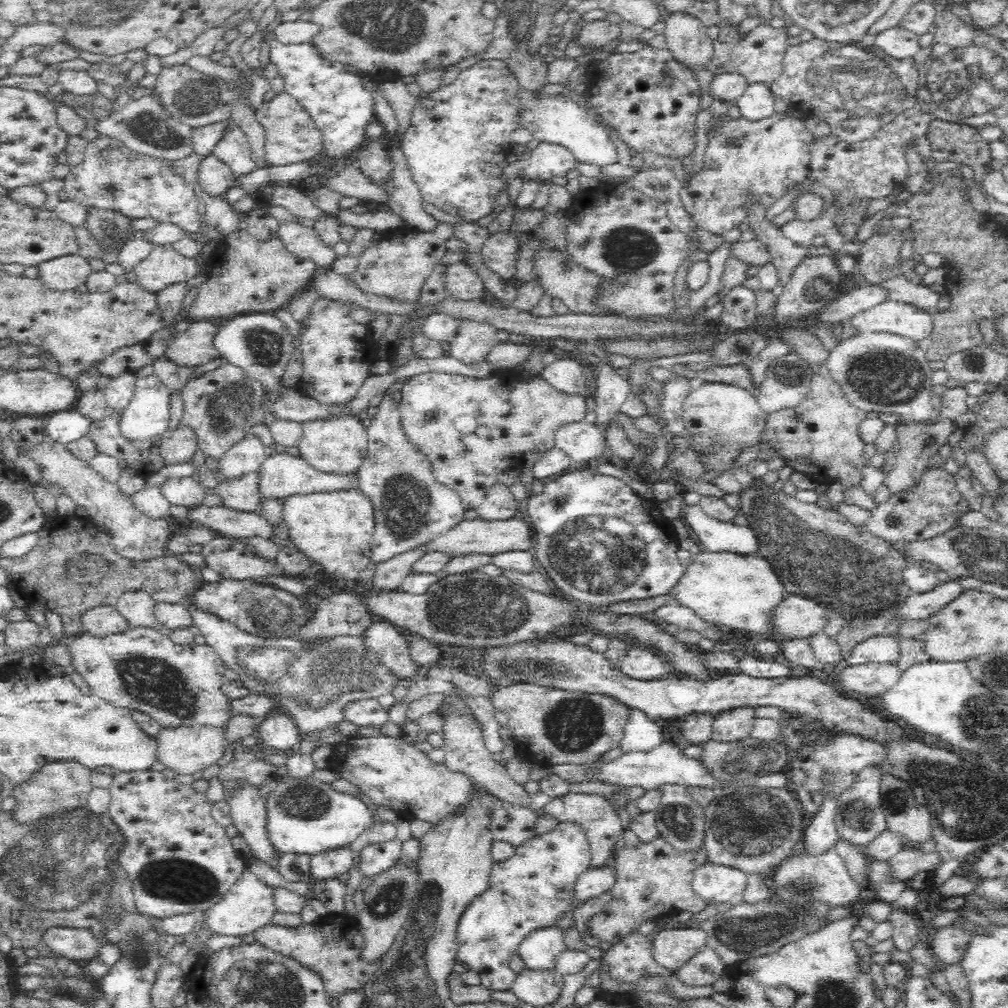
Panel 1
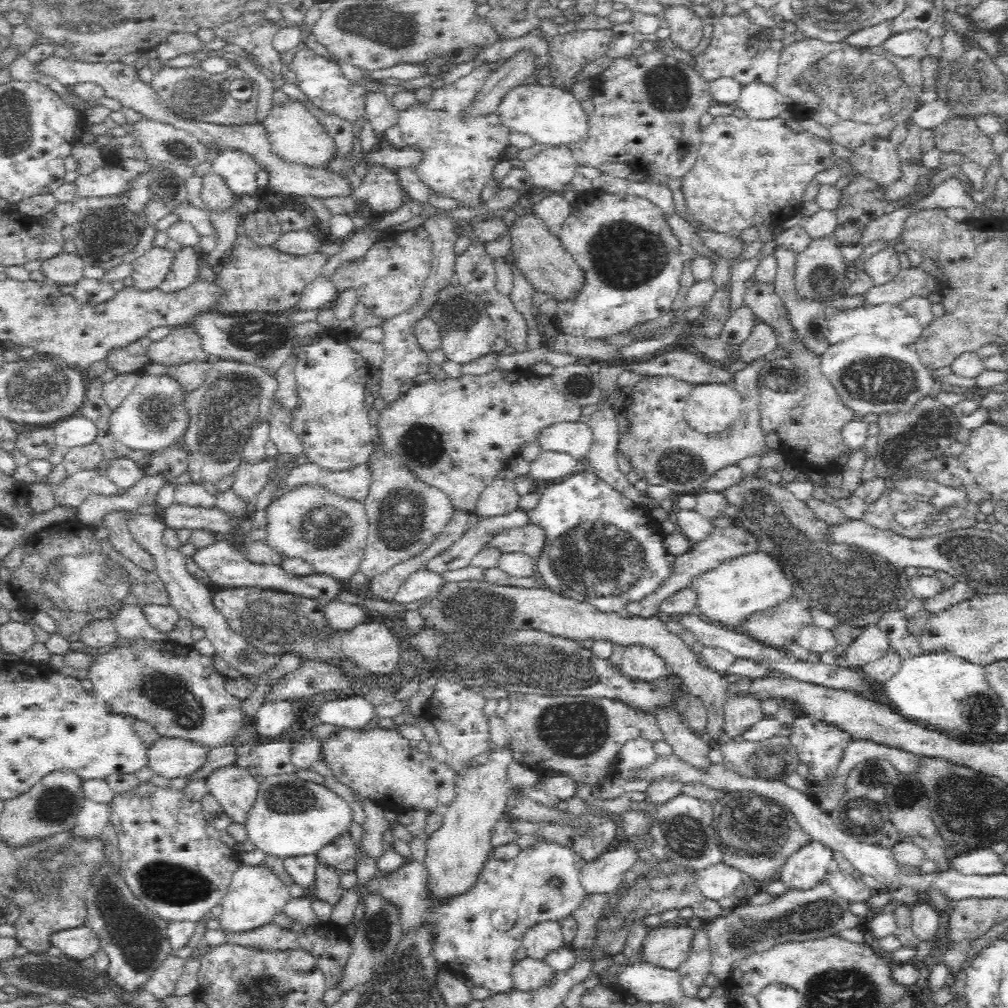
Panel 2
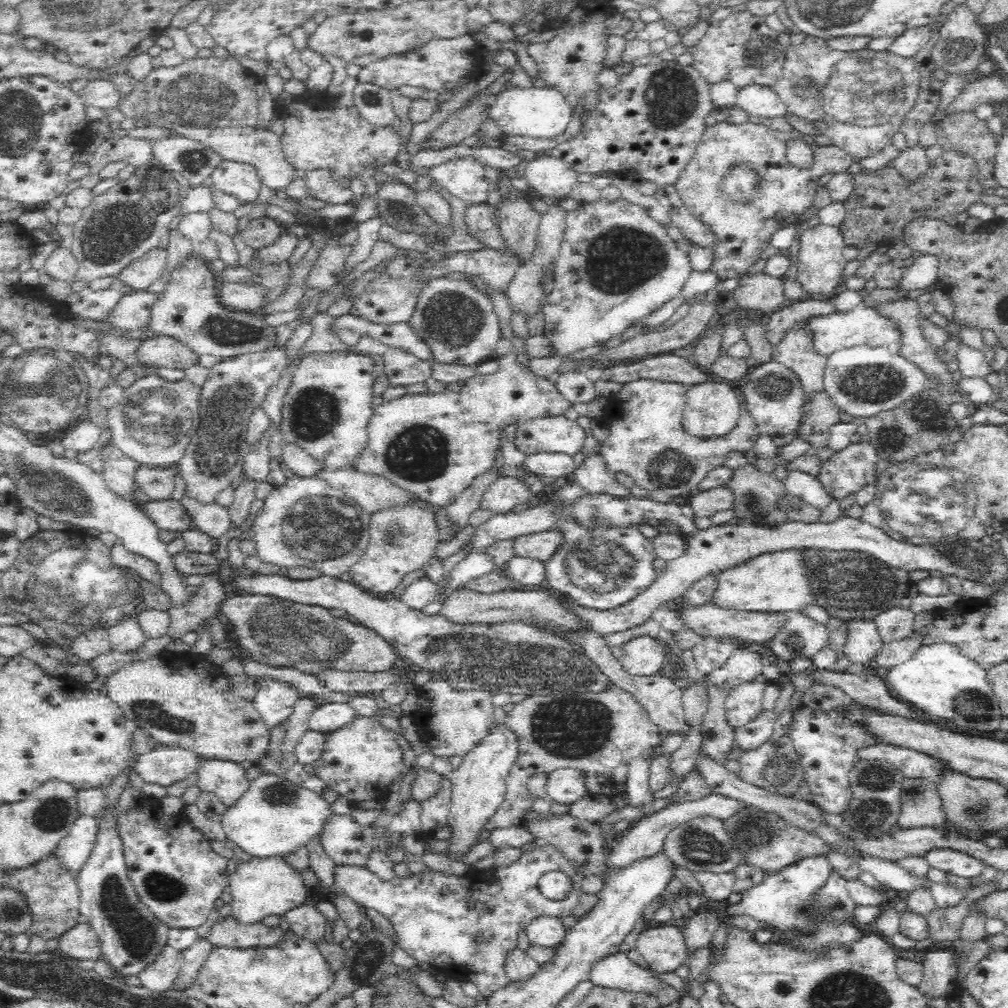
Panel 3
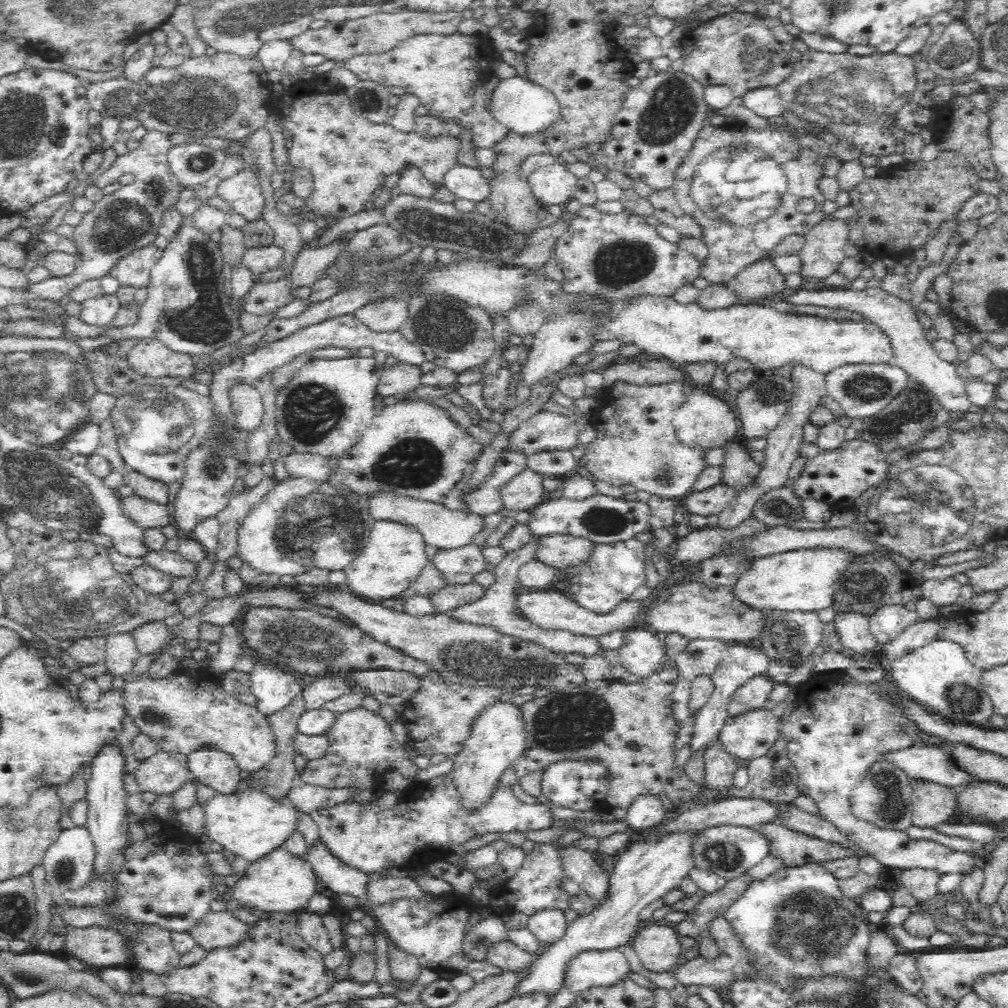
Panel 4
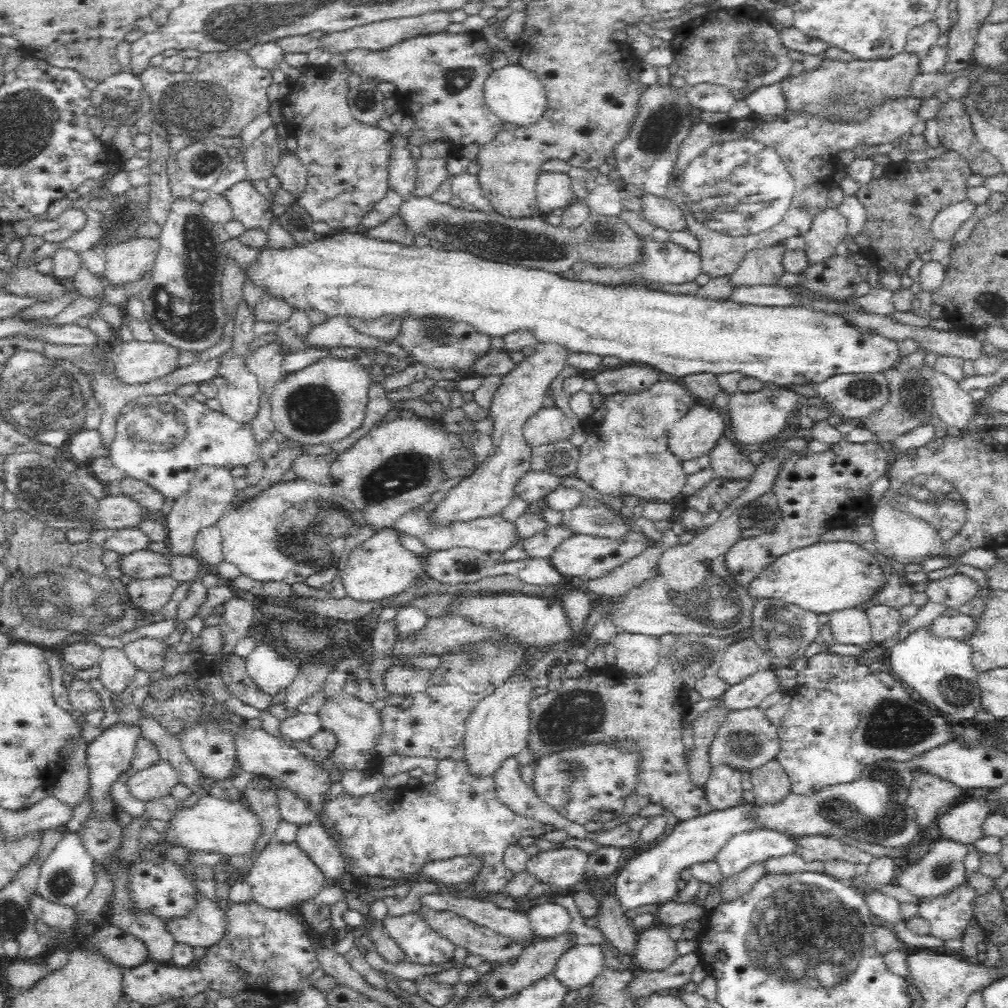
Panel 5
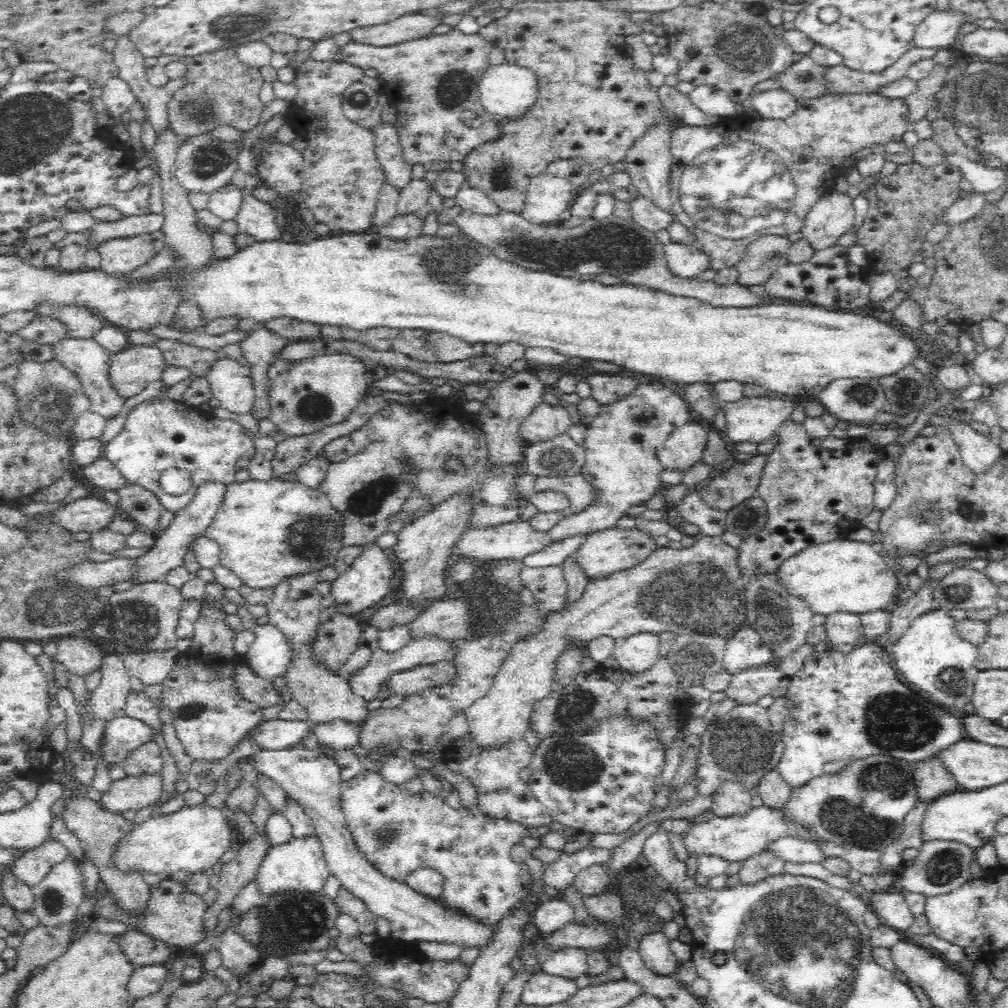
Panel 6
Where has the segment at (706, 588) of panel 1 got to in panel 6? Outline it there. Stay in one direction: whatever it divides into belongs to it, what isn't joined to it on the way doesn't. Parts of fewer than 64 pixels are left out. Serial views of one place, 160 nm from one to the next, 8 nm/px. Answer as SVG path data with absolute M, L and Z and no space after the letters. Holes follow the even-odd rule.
M840 538L823 542L816 546L809 546L800 552L787 558L774 572L775 582L783 589L783 592L807 604L816 614L828 616L835 612L849 612L862 614L884 608L890 598L897 593L898 580L888 564L884 563L882 553L874 550L866 541L851 541L848 538Z

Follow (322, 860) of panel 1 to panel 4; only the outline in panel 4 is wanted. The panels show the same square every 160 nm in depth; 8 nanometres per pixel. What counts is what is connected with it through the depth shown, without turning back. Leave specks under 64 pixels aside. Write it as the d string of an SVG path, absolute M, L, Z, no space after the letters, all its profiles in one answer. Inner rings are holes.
M451 775L438 776L434 780L428 781L413 781L400 793L400 796L399 803L392 809L381 810L373 803L359 805L358 803L345 802L334 807L314 810L308 814L318 826L322 843L327 847L332 857L373 875L387 867L406 867L414 870L417 867L425 867L428 862L444 860L448 854L460 849L465 841L477 835L498 831L525 833L530 830L544 830L551 828L555 819L549 804L524 804L516 798L511 790L507 790L502 785L494 794L492 802L484 810L480 810L478 814L463 813Z

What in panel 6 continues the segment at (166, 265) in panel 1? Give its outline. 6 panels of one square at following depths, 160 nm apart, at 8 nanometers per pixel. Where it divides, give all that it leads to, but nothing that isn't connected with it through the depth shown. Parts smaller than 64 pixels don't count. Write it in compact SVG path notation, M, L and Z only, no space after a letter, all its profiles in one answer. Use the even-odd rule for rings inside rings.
M162 230L130 238L117 238L100 244L100 270L108 277L130 274L146 264L153 256L164 249Z

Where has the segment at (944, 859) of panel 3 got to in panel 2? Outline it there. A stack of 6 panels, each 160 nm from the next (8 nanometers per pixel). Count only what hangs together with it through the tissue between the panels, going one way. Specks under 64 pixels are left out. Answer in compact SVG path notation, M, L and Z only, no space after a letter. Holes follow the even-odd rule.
M990 847L957 855L951 865L958 872L968 876L992 876L1002 874L1006 870L1006 864L1002 862L1002 858Z

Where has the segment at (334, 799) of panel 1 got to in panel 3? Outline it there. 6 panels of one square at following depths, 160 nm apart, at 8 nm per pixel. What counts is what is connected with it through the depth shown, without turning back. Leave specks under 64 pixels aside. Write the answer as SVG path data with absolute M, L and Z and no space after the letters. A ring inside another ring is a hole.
M266 774L251 782L246 795L226 815L221 826L227 838L252 857L281 858L318 841L334 816L331 805L318 792L282 775Z

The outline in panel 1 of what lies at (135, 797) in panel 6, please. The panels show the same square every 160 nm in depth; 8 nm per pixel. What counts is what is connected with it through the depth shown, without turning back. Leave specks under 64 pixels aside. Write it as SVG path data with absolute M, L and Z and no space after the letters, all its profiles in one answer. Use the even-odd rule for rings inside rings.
M174 726L161 728L157 734L158 760L163 762L168 769L172 769L180 775L193 775L202 772L212 764L216 764L226 746L230 744L224 727L220 726Z

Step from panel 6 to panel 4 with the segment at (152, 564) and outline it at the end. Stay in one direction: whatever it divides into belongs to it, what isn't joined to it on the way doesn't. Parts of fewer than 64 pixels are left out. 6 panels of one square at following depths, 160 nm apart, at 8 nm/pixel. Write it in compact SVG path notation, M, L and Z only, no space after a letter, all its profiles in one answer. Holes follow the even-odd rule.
M355 315L338 316L330 318L325 322L299 329L290 334L287 338L273 341L251 354L228 362L226 365L218 366L211 372L210 388L210 419L209 426L205 428L207 432L199 440L199 444L190 450L184 462L184 474L182 474L181 487L177 497L172 502L171 509L175 525L180 532L188 534L200 518L206 516L217 516L226 508L228 501L232 497L232 487L238 480L238 467L243 463L243 454L238 449L238 434L236 411L231 399L231 390L236 386L252 386L257 389L258 384L264 380L264 376L272 374L274 370L284 367L302 352L310 352L316 349L327 347L341 347L358 350L369 347L374 351L385 352L387 356L396 357L401 364L419 367L426 356L422 350L410 343L400 330L389 332L376 332L368 328L366 324L360 322Z

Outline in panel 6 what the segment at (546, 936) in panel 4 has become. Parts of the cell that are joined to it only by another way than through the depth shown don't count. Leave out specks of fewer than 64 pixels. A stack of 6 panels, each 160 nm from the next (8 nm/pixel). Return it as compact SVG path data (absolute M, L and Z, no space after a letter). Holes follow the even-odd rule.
M544 899L530 914L530 922L544 936L562 930L568 924L573 923L575 910L564 899Z

